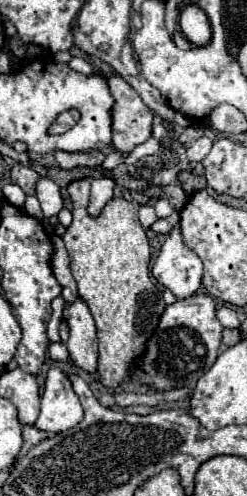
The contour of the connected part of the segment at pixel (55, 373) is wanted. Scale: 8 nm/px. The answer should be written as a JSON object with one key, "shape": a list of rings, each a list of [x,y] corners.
{"shape":[[[53,365],[45,379],[45,391],[41,397],[41,413],[35,423],[37,429],[47,433],[59,433],[75,427],[83,419],[83,407],[79,397],[71,389],[67,373]]]}

